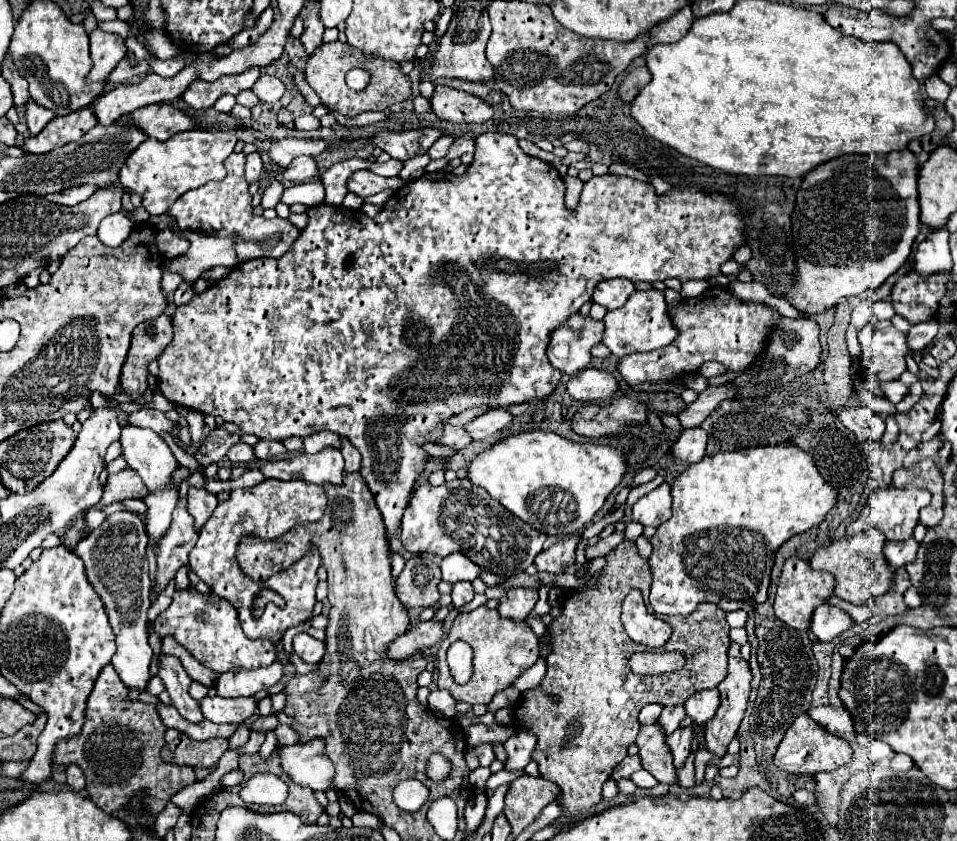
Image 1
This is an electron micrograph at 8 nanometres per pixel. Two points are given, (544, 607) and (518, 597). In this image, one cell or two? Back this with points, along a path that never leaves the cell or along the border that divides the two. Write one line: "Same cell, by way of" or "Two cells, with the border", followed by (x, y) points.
Two cells, with the border (524, 623), (525, 619), (535, 607), (537, 601), (539, 600), (539, 596), (542, 593)

